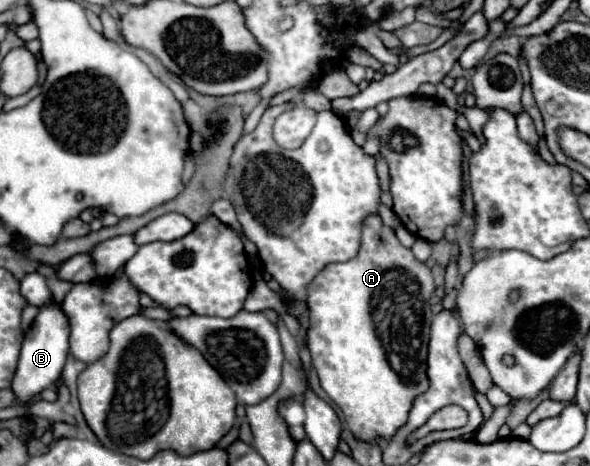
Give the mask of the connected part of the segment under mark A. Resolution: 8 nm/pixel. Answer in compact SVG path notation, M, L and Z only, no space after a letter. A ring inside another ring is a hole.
M371 215L363 227L363 243L359 253L345 263L327 265L307 285L307 305L311 309L309 351L321 387L331 401L343 411L347 427L359 441L387 443L399 427L407 423L407 415L415 397L429 389L427 379L427 343L431 327L431 297L435 285L425 263L417 261L411 249L405 249L395 233Z

